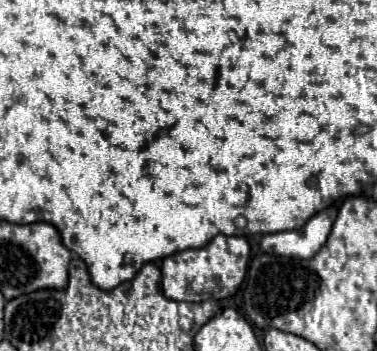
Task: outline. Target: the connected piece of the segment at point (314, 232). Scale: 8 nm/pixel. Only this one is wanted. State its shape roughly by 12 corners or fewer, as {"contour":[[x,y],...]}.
{"contour":[[337,208],[317,212],[303,228],[265,234],[261,250],[309,258],[329,236]]}

